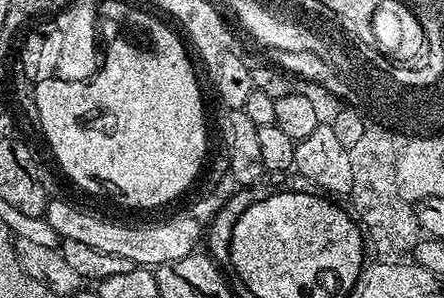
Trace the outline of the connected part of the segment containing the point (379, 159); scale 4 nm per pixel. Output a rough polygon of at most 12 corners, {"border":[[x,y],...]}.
{"border":[[379,125],[348,148],[354,218],[380,262],[402,260],[422,238],[414,196]]}

